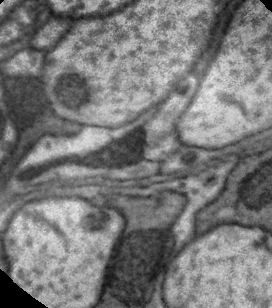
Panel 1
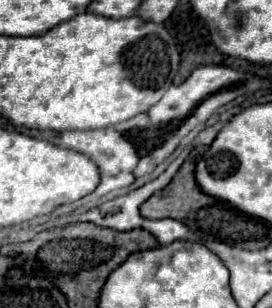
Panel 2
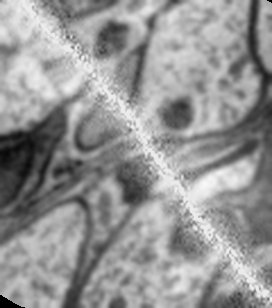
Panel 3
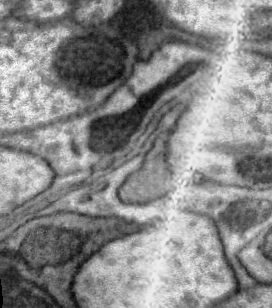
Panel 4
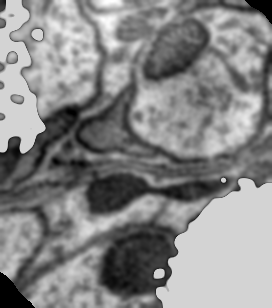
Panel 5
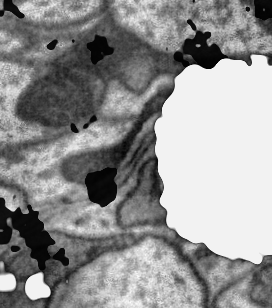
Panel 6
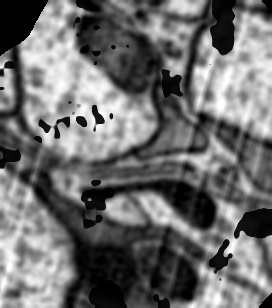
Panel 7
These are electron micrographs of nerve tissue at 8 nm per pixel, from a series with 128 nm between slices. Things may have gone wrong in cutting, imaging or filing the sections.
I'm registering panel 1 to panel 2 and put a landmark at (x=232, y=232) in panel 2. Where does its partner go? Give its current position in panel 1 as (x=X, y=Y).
(x=142, y=271)

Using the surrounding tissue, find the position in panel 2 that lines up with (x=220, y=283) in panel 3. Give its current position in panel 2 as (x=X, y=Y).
(x=89, y=17)

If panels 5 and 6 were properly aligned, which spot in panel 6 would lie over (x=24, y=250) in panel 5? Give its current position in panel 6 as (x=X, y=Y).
(x=5, y=182)

